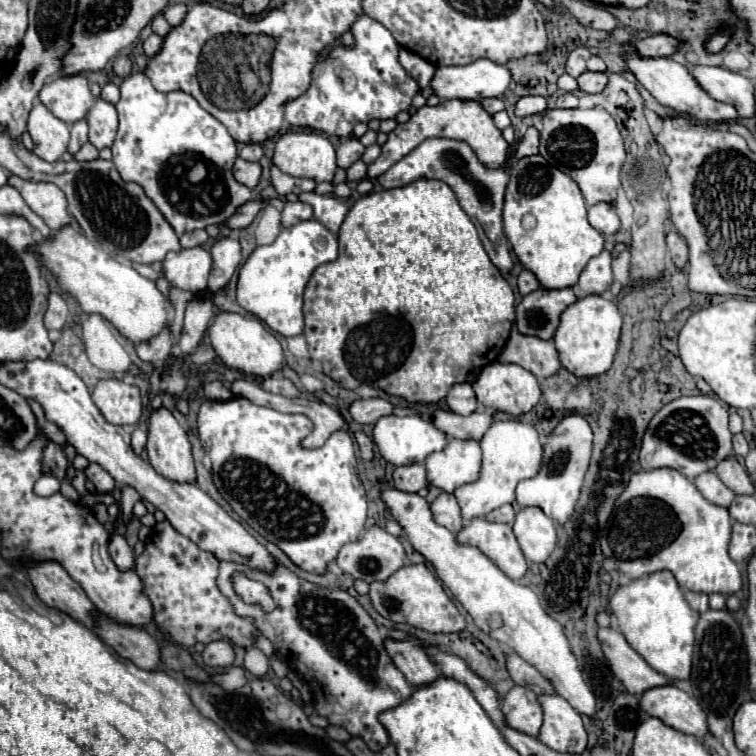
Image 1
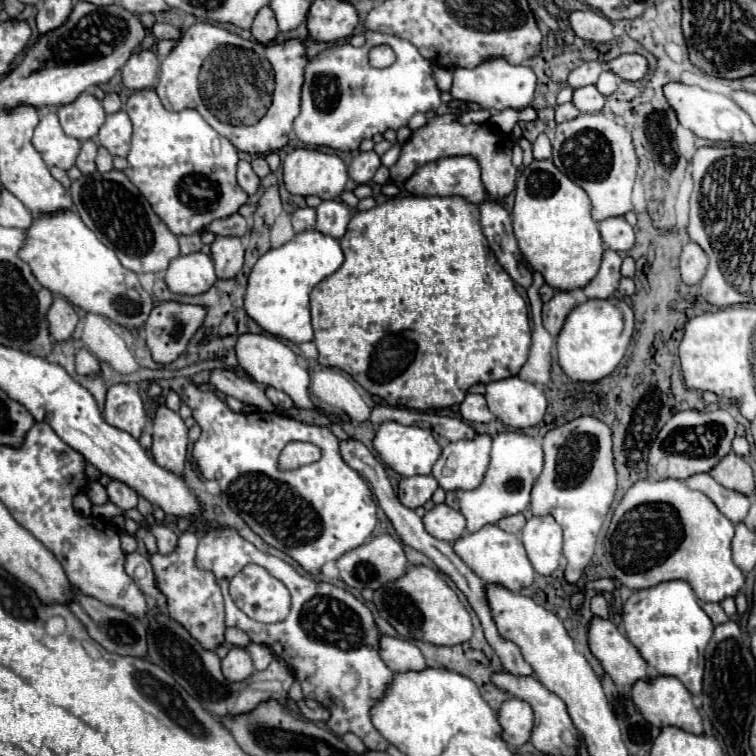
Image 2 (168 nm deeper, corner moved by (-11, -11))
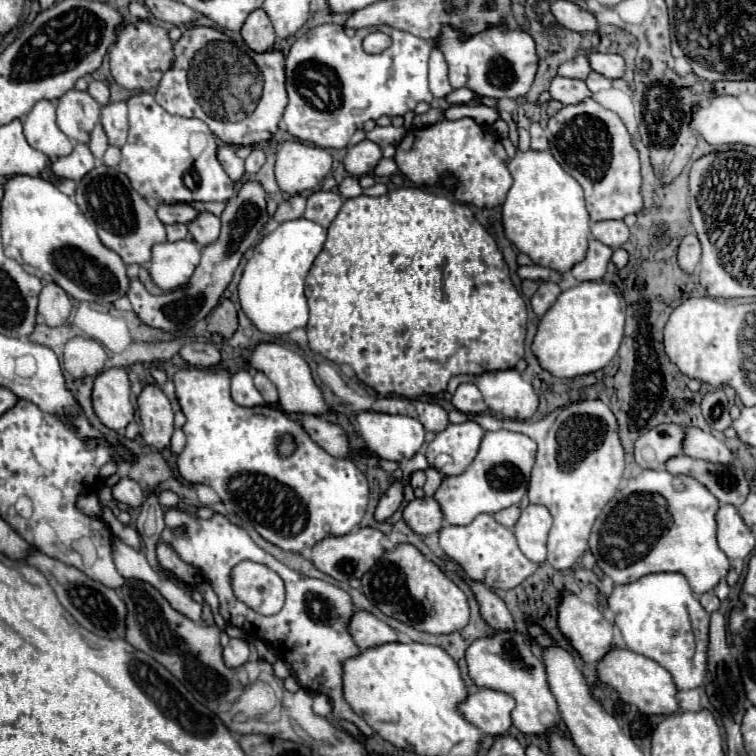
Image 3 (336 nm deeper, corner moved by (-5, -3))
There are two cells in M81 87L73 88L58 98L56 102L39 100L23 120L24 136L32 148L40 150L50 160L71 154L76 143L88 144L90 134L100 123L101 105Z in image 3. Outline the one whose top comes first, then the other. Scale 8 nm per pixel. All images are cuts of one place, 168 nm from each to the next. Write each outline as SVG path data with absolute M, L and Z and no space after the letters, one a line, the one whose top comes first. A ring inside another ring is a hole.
M80 88L69 90L56 100L56 121L75 144L88 144L94 126L100 123L102 107L89 92Z
M39 100L23 120L23 129L27 143L50 160L71 154L75 145L57 125L54 101Z

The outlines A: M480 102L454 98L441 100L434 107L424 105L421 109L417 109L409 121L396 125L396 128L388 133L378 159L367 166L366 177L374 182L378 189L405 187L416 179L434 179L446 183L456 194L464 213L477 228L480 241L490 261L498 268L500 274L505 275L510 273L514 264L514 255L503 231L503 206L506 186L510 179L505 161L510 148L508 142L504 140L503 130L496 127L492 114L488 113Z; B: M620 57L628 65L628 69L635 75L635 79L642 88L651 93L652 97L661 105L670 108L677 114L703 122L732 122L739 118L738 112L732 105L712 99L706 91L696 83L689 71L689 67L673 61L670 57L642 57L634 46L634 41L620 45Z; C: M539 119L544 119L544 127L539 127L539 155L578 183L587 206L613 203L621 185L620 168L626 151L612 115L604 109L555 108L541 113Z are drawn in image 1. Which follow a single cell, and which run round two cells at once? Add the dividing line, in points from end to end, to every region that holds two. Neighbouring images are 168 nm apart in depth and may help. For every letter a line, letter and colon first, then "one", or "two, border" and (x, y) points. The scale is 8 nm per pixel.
A: two, border (505, 164), (489, 167), (463, 140), (432, 136), (394, 162), (375, 182)
B: one
C: one

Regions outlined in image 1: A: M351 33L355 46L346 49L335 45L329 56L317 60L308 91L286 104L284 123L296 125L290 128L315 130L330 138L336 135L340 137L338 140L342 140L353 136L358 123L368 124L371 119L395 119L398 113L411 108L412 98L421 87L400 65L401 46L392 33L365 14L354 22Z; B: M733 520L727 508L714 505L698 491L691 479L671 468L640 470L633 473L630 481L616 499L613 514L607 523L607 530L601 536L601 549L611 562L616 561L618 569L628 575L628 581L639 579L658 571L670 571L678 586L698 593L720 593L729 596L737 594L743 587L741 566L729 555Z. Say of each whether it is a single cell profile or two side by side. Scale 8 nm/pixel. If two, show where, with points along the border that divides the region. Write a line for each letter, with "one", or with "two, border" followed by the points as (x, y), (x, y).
A: one
B: one

